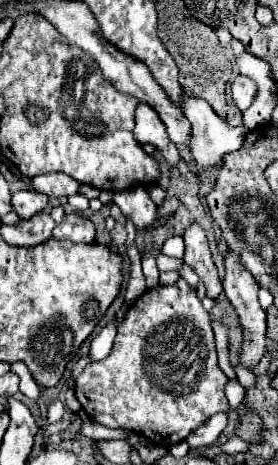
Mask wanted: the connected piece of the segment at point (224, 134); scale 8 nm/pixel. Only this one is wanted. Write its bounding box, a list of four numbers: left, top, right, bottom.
[184,93,248,175]

